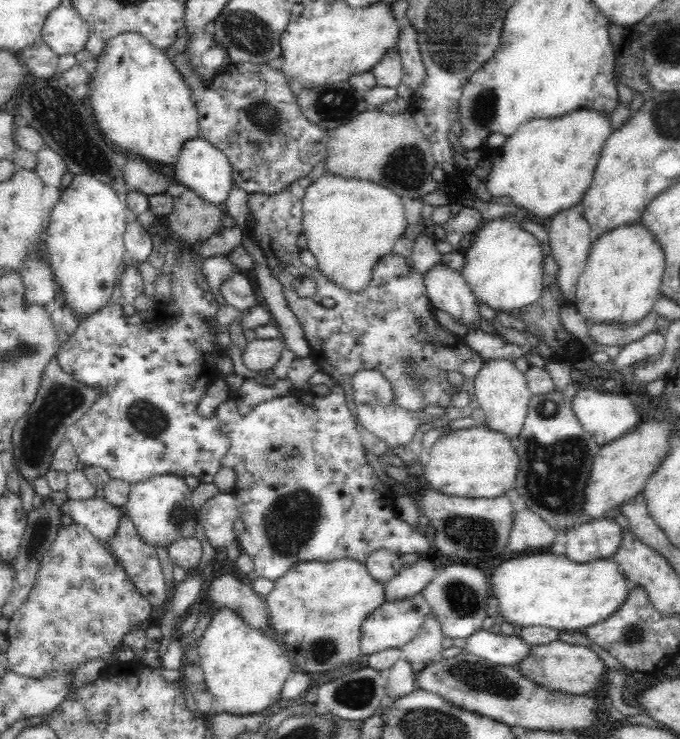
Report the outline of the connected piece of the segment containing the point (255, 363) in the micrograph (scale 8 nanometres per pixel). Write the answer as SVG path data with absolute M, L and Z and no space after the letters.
M256 338L254 341L247 343L241 358L250 371L258 374L270 373L270 368L278 362L283 350L284 345L281 338Z

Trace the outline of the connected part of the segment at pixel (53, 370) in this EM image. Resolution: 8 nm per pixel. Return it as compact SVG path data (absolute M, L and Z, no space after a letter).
M56 356L50 359L47 367L42 374L42 382L40 384L39 392L35 402L32 402L32 406L25 416L22 416L11 434L10 442L14 443L13 457L14 464L21 472L22 478L30 481L30 485L33 486L33 481L45 474L51 469L50 465L54 458L54 452L58 449L58 446L65 439L65 430L74 425L82 416L90 409L90 406L96 402L96 398L100 395L100 391L96 389L84 386L75 378L72 378L70 374L64 372L64 369L60 367Z

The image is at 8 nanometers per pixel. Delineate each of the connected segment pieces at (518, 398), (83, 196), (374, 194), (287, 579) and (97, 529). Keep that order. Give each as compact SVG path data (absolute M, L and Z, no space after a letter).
M484 360L479 376L475 379L474 395L478 408L485 413L485 424L508 439L519 438L522 424L528 415L532 392L528 389L524 374L511 360Z
M90 174L75 175L70 185L60 190L60 200L50 214L44 247L65 303L78 318L86 319L110 303L118 266L124 258L124 232L130 214L109 184Z
M324 172L320 178L311 181L302 202L301 234L307 238L307 250L316 257L316 270L333 282L336 288L339 286L350 292L366 290L370 286L374 266L382 256L392 253L392 246L405 231L407 220L401 196L381 184Z
M342 558L324 562L318 560L295 564L278 580L264 598L268 607L269 623L278 640L284 645L286 657L297 670L324 672L340 668L361 655L361 624L385 601L385 586L374 580L364 562Z
M100 494L84 500L68 499L61 508L64 516L72 517L75 524L84 526L106 545L118 529L122 517L122 510Z

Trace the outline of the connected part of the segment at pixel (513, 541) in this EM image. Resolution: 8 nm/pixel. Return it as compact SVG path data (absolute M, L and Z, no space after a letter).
M521 505L515 512L512 530L508 536L510 550L524 552L524 550L538 550L548 548L554 542L556 531L544 523L540 517Z

